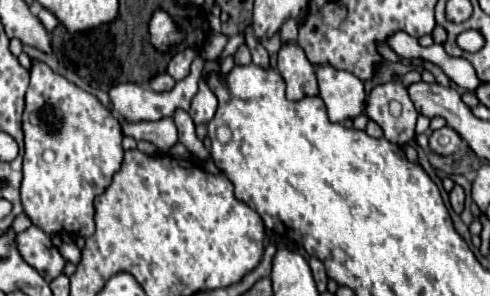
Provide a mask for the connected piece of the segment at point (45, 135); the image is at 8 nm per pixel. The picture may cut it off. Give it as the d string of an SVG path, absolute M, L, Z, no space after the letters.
M34 61L24 109L22 207L32 223L50 233L90 237L94 233L94 197L112 181L122 163L120 121L100 101Z

